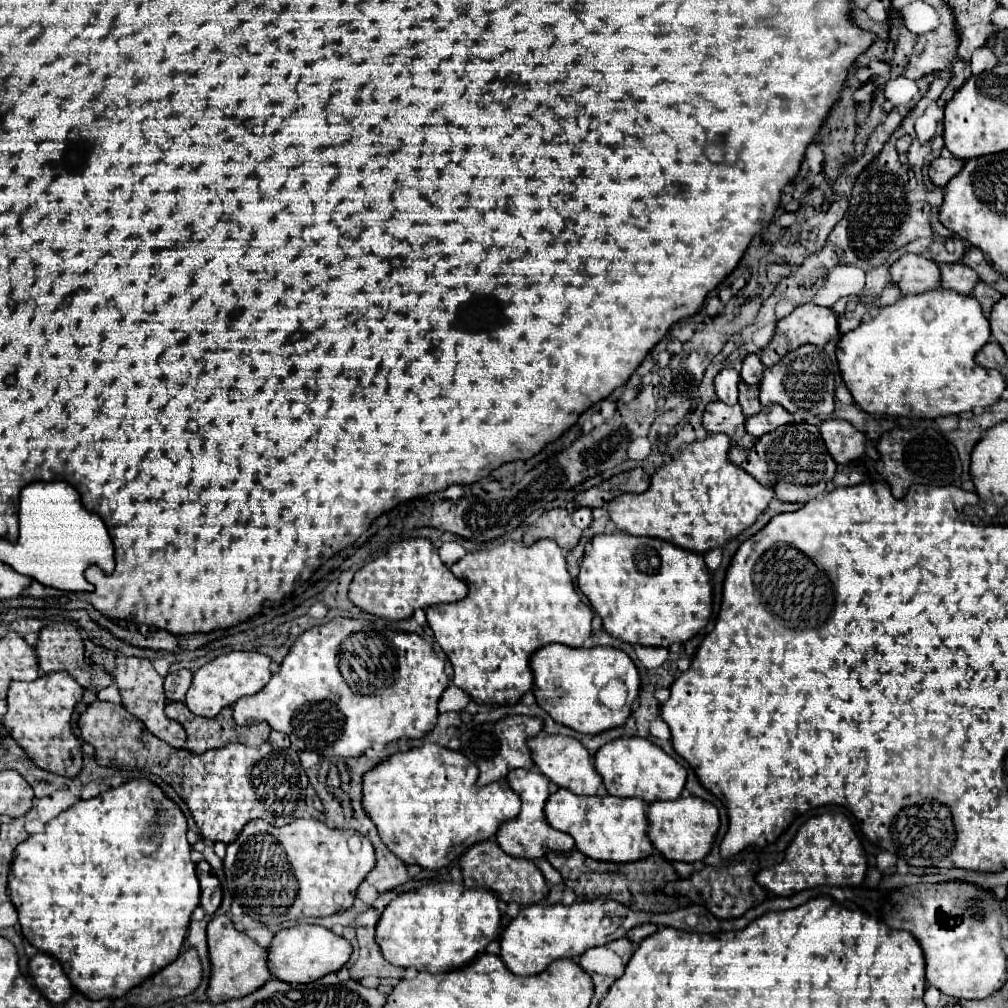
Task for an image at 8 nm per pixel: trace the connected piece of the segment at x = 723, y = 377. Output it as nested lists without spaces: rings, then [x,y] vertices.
[[[725,368],[715,376],[715,392],[717,398],[727,404],[737,404],[737,386],[741,382],[741,376],[733,368]]]

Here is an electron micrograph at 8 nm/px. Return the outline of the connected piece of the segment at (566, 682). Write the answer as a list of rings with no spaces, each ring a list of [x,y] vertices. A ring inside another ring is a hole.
[[[547,644],[531,656],[537,704],[559,724],[583,734],[599,734],[623,726],[639,696],[639,672],[633,660],[617,648],[571,648]]]

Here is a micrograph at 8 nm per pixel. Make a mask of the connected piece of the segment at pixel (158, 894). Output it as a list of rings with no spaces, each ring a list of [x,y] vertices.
[[[131,780],[117,788],[109,788],[107,792],[103,792],[95,798],[77,800],[71,808],[67,808],[57,818],[47,822],[47,826],[41,834],[29,836],[15,850],[15,860],[13,860],[11,874],[9,874],[9,890],[11,890],[11,902],[15,904],[15,908],[19,912],[19,924],[21,924],[23,936],[41,952],[47,952],[53,958],[57,958],[61,962],[67,978],[71,980],[71,984],[77,990],[81,990],[85,996],[89,996],[91,1000],[117,998],[117,996],[123,996],[125,992],[129,992],[131,988],[139,986],[141,982],[151,978],[151,974],[159,972],[163,966],[167,966],[169,962],[173,962],[179,956],[181,944],[187,936],[191,914],[199,906],[199,880],[197,880],[197,872],[195,872],[195,862],[189,856],[191,846],[189,846],[185,834],[187,834],[187,820],[185,820],[181,808],[171,798],[167,798],[165,792],[151,780]]]

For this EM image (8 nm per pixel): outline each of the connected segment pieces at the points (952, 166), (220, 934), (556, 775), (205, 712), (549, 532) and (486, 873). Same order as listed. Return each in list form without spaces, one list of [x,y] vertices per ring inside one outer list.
[[[939,156],[931,162],[931,168],[929,168],[929,176],[933,180],[933,184],[937,186],[945,186],[955,174],[959,174],[959,170],[963,168],[963,160],[961,158],[955,158],[955,156]]]
[[[217,916],[209,920],[207,940],[209,940],[209,956],[211,956],[211,980],[207,988],[207,998],[213,1004],[247,996],[257,988],[261,988],[267,980],[271,980],[273,974],[267,960],[267,948],[259,946],[245,932],[237,930],[227,916]]]
[[[539,734],[529,738],[529,748],[533,752],[533,762],[535,766],[557,786],[567,788],[575,794],[585,794],[585,796],[593,796],[601,784],[601,776],[597,774],[597,770],[593,768],[591,762],[591,754],[587,752],[587,748],[571,736],[551,736],[551,734]]]
[[[227,652],[227,654],[221,654],[221,656],[213,658],[211,662],[207,662],[205,666],[201,666],[193,674],[193,684],[187,690],[185,704],[189,706],[191,712],[205,716],[205,718],[211,718],[211,716],[219,714],[221,708],[235,704],[239,698],[259,692],[271,678],[269,666],[271,666],[271,658],[267,654],[259,654],[259,652]]]
[[[553,508],[545,512],[529,530],[523,534],[523,542],[529,546],[541,538],[555,540],[561,548],[571,550],[577,546],[583,530],[591,524],[591,508],[579,508],[567,512],[565,508]]]
[[[485,840],[485,842],[477,842],[475,846],[471,846],[465,854],[459,856],[459,866],[463,872],[463,884],[467,888],[477,888],[477,886],[489,888],[497,894],[499,900],[505,900],[505,902],[537,904],[549,892],[549,886],[533,860],[517,858],[517,856],[503,852],[495,840]]]

